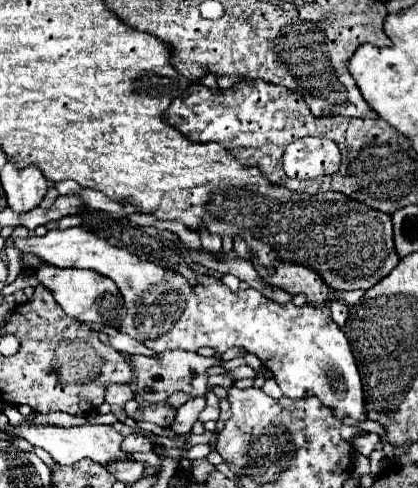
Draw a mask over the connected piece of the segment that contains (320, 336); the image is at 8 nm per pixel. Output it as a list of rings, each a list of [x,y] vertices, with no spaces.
[[[84,227],[54,229],[44,237],[16,239],[16,247],[36,253],[56,267],[88,267],[110,277],[118,285],[128,307],[120,331],[142,341],[156,353],[166,349],[198,351],[200,347],[212,347],[218,353],[226,353],[230,347],[240,347],[262,359],[284,397],[300,399],[314,395],[330,409],[348,413],[352,421],[364,419],[360,373],[350,343],[344,331],[332,321],[326,303],[296,307],[290,301],[278,305],[250,287],[234,293],[212,275],[198,275],[196,283],[190,283],[180,273],[142,261],[134,253],[110,245]]]

